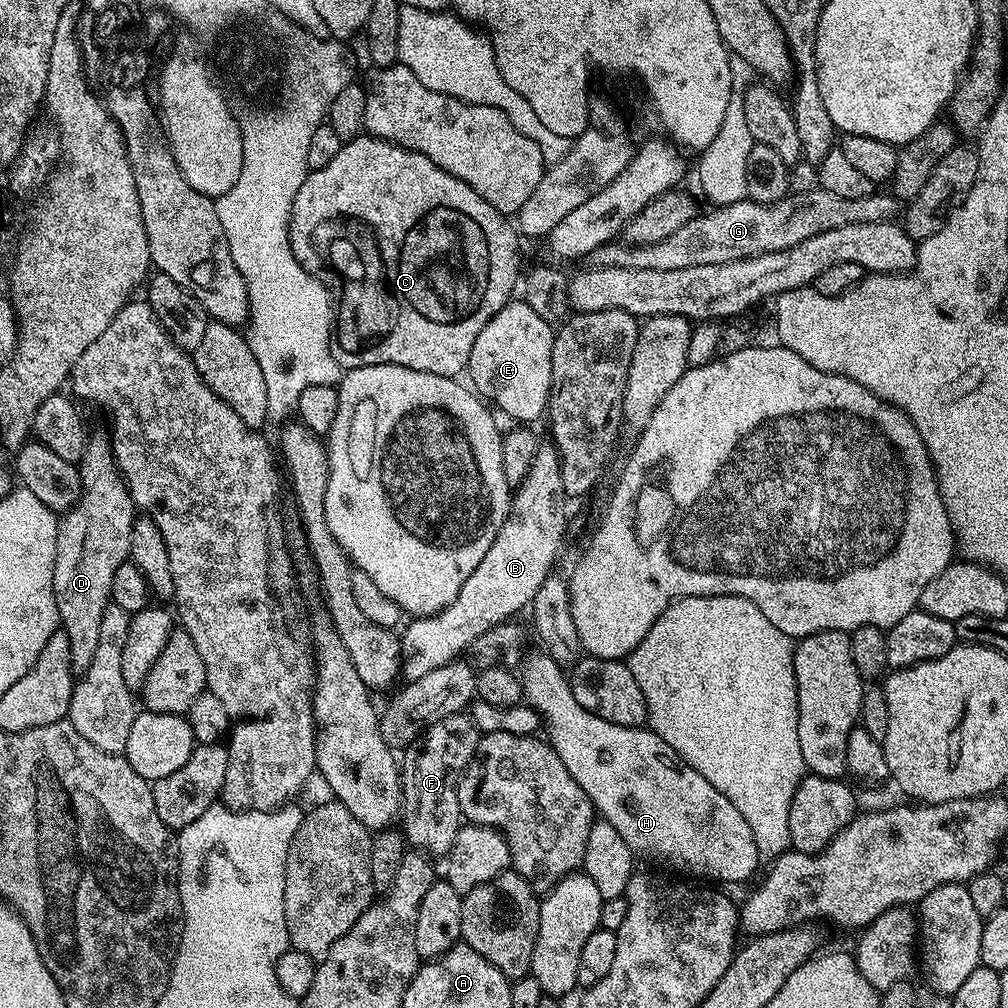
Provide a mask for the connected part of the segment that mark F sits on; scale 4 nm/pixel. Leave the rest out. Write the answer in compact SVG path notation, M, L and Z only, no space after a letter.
M471 715L442 718L430 725L423 736L409 744L403 753L402 831L405 841L413 849L427 850L433 857L444 858L454 846L454 838L462 827L456 787L463 778L468 763L476 755L481 735L474 726Z

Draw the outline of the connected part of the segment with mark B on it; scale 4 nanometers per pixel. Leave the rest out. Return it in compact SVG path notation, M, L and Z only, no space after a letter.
M541 446L534 462L530 466L530 474L515 489L510 500L510 511L504 520L502 530L498 530L498 538L490 550L486 550L486 558L478 562L474 574L466 578L462 590L458 590L458 598L450 602L434 616L421 616L411 621L405 632L400 636L400 659L402 661L402 676L405 681L422 678L422 674L430 674L430 670L438 670L438 666L446 666L450 661L463 657L478 638L478 634L486 634L494 626L511 621L515 612L529 607L538 594L538 586L553 575L556 555L560 552L560 543L564 540L564 531L570 528L568 516L570 498L562 486L560 473L560 453L552 446Z

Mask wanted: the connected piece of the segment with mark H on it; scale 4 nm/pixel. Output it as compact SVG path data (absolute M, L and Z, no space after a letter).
M536 650L531 656L532 653L527 657L522 671L524 700L540 716L543 731L548 731L547 743L551 744L558 758L562 758L562 766L566 766L570 778L586 790L588 801L597 813L600 811L602 819L618 830L626 846L630 846L633 857L640 859L641 856L644 860L665 864L681 872L684 875L681 877L697 876L700 879L697 881L715 882L720 886L740 884L755 874L756 867L762 864L762 857L754 842L754 834L746 818L738 814L734 802L730 802L726 794L718 794L718 790L714 790L714 786L710 786L710 782L706 782L694 766L690 766L673 748L666 746L666 742L662 742L662 738L658 738L651 728L630 728L627 723L599 716L591 707L581 704L572 691L565 669L560 668L547 652Z

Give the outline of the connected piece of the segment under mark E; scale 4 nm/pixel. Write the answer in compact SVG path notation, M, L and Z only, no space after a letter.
M513 298L508 301L486 326L474 338L474 350L470 350L470 358L466 369L467 379L471 387L489 405L506 410L506 414L516 418L519 422L532 422L545 415L548 410L548 396L552 392L552 338L554 328L549 321L542 319L530 306L526 306L523 299Z

